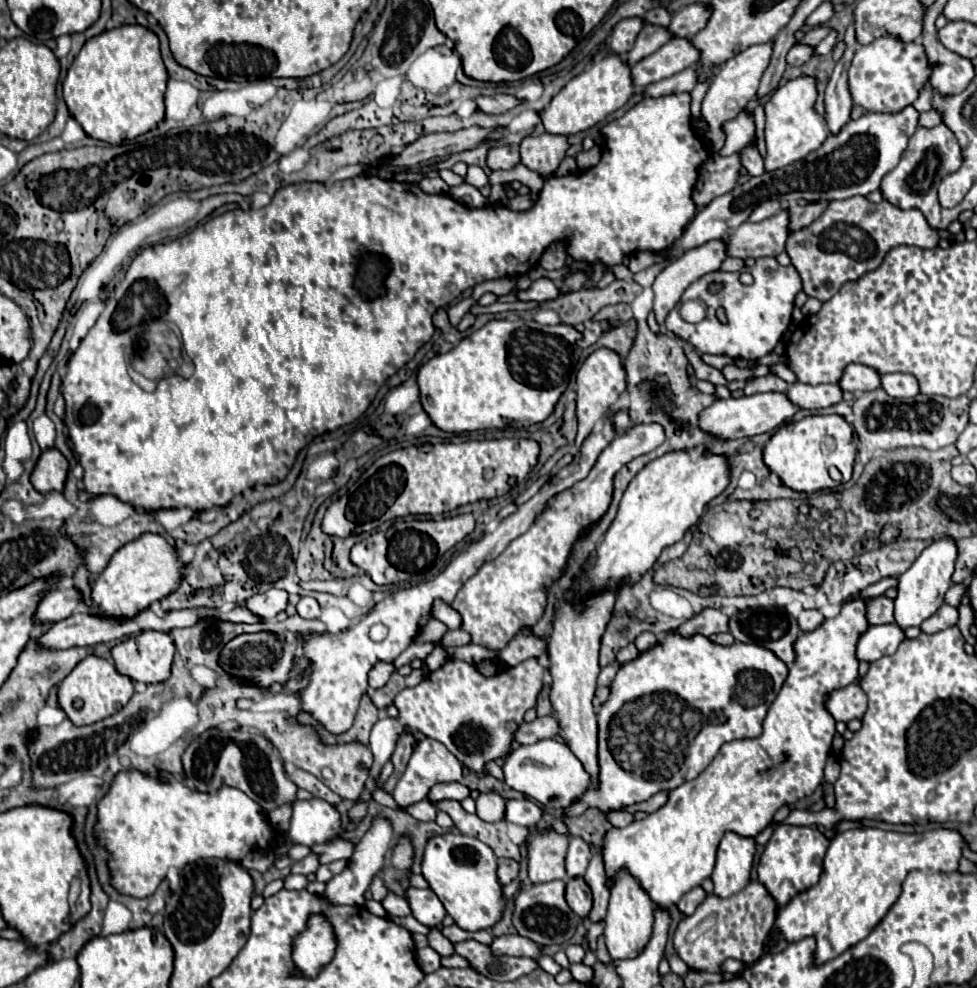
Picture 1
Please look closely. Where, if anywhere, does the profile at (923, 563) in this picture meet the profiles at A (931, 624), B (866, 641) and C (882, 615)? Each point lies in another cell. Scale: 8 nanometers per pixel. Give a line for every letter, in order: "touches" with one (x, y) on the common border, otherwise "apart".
A: touches (929, 616)
B: touches (899, 625)
C: touches (892, 611)

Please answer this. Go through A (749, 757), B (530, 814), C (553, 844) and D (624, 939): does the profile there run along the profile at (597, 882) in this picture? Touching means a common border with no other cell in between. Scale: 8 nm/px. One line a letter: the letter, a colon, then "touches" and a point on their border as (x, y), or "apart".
A: touches (604, 867)
B: apart
C: apart
D: touches (608, 903)

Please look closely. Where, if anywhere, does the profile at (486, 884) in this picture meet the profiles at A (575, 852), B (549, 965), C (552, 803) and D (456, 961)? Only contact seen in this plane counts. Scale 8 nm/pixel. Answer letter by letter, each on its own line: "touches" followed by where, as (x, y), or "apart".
A: apart
B: apart
C: apart
D: apart

